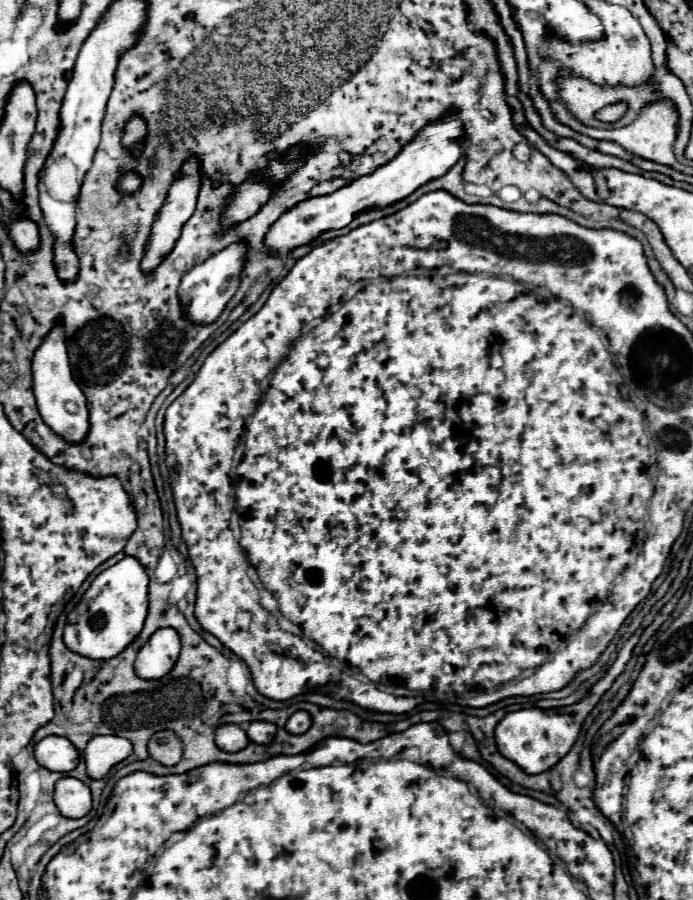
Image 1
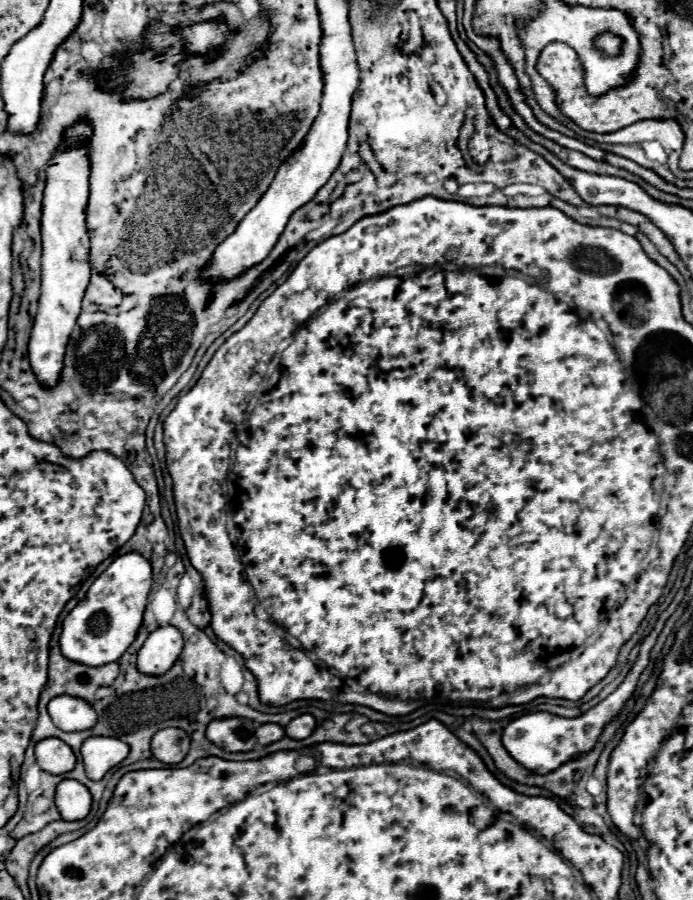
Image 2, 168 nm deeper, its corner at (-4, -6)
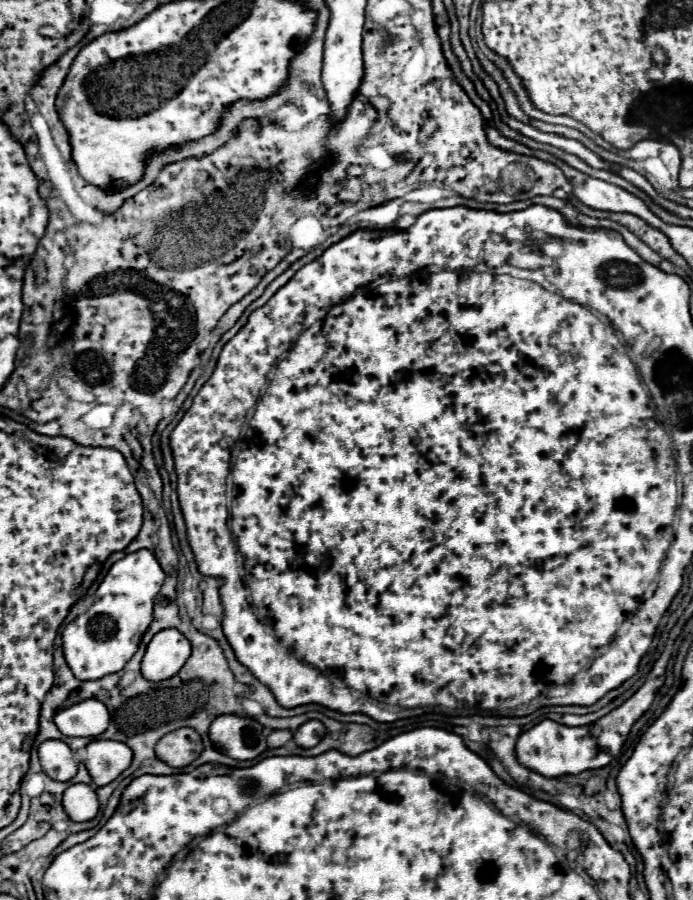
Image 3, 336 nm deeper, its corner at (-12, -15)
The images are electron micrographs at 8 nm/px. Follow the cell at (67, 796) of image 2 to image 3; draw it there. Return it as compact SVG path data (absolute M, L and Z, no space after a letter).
M72 784L64 792L64 810L74 822L92 820L98 814L98 798L92 786Z

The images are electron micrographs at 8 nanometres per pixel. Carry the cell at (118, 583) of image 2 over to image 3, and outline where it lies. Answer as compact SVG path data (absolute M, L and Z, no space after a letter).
M150 550L126 554L108 570L104 582L96 590L94 604L62 632L64 658L78 680L98 680L126 666L152 622L154 598L162 582L164 572Z

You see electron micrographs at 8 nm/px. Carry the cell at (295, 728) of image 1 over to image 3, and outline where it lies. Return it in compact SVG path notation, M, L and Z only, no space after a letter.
M308 720L306 724L302 724L296 732L294 732L294 742L302 748L314 748L322 736L326 734L326 728L322 722L318 720Z

